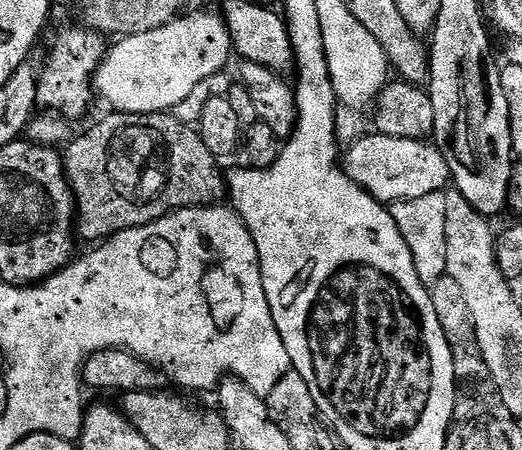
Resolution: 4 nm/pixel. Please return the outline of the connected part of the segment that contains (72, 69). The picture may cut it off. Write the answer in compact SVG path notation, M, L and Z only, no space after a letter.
M91 28L85 29L64 29L56 37L56 42L52 45L52 50L48 53L48 58L44 61L44 69L39 70L36 79L36 103L41 110L55 113L69 119L80 117L92 105L94 101L94 78L96 68L104 61L106 52L105 38Z

